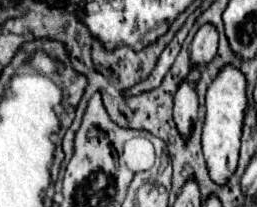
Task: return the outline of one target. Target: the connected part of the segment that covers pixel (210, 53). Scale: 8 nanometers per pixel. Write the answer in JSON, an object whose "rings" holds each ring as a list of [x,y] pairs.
{"rings":[[[211,24],[201,26],[201,30],[195,34],[193,44],[191,44],[191,66],[193,68],[203,68],[207,66],[213,56],[217,54],[217,30]]]}

